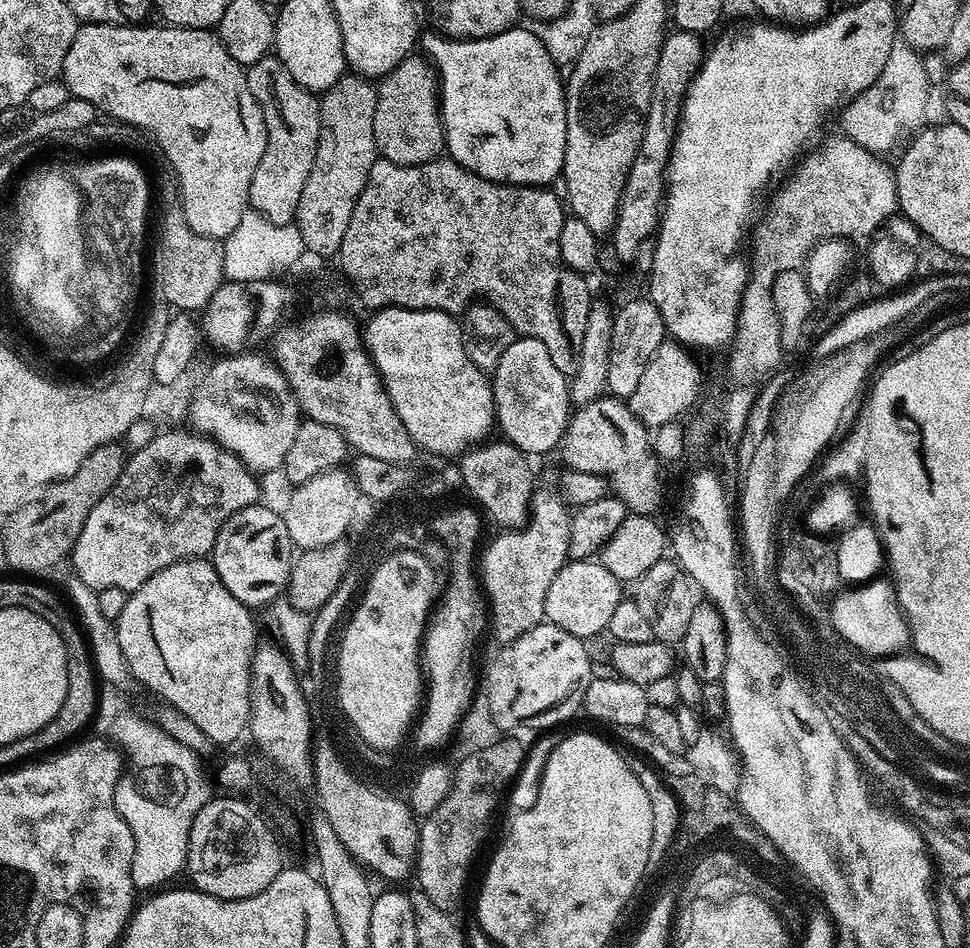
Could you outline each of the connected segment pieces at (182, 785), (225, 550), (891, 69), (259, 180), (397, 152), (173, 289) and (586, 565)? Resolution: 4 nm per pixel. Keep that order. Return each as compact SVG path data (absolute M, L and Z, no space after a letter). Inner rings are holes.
M128 712L125 716L118 717L112 724L110 736L126 761L126 771L121 775L116 787L114 802L118 814L122 814L126 826L130 826L130 834L134 834L134 866L132 867L134 886L138 890L144 888L156 890L161 886L171 885L175 881L172 879L179 872L185 871L188 862L190 826L194 826L194 818L198 810L202 810L202 806L206 806L210 799L208 780L204 777L202 766L204 764L200 756L160 729L147 715L135 716L134 713Z
M257 502L238 510L238 514L231 516L218 530L218 538L214 542L210 553L210 562L222 578L222 586L238 598L238 602L248 605L253 610L271 605L273 600L281 599L282 593L288 587L290 570L294 559L294 545L290 534L286 530L286 522L279 511L267 508L264 502Z
M896 39L890 50L890 58L886 58L886 66L882 66L882 74L878 74L876 81L862 90L862 94L843 105L839 113L839 131L868 152L885 154L891 148L899 149L925 123L924 115L928 112L928 68L924 60L925 57L904 39Z
M275 54L247 65L246 71L250 94L254 94L266 122L266 150L262 162L258 162L258 170L254 170L254 178L250 178L248 202L251 211L261 212L270 222L291 224L296 219L298 198L302 198L302 186L310 178L318 150L320 101L290 78L286 66Z
M409 54L379 81L374 110L374 142L383 159L414 166L437 159L445 151L440 115L440 86L433 65L423 55Z
M173 202L164 216L164 225L160 228L160 241L156 244L156 253L152 256L152 288L155 295L164 300L169 309L179 310L189 314L202 310L214 298L214 290L225 283L224 275L224 245L214 238L206 238L202 234L194 234L184 217L184 205Z
M569 559L567 564L554 574L554 582L550 582L550 590L546 590L546 606L544 620L549 624L566 630L566 634L574 634L581 638L596 636L608 627L610 617L614 614L618 602L622 598L622 582L606 570L599 559Z

